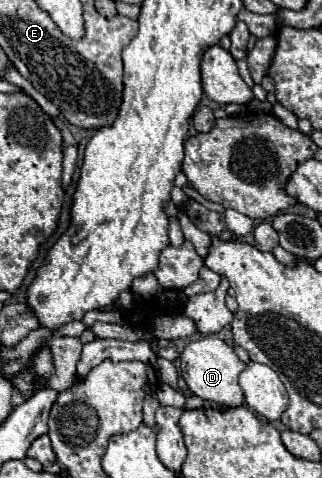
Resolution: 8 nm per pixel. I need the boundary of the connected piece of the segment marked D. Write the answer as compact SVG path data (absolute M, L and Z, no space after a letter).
M202 337L186 345L180 355L180 375L188 383L190 391L200 399L222 403L228 407L238 407L244 403L244 393L238 385L238 375L244 371L244 363L238 359L234 349L218 337Z

